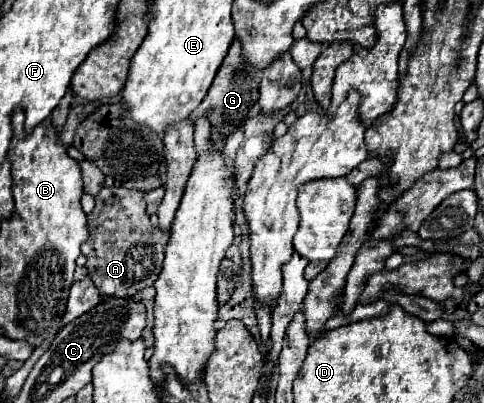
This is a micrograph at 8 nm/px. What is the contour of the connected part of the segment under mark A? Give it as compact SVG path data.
M104 187L96 195L96 207L88 213L90 237L82 247L86 255L88 277L94 281L102 295L136 295L152 285L160 275L164 261L164 245L168 235L150 225L146 213L144 193L126 187Z

